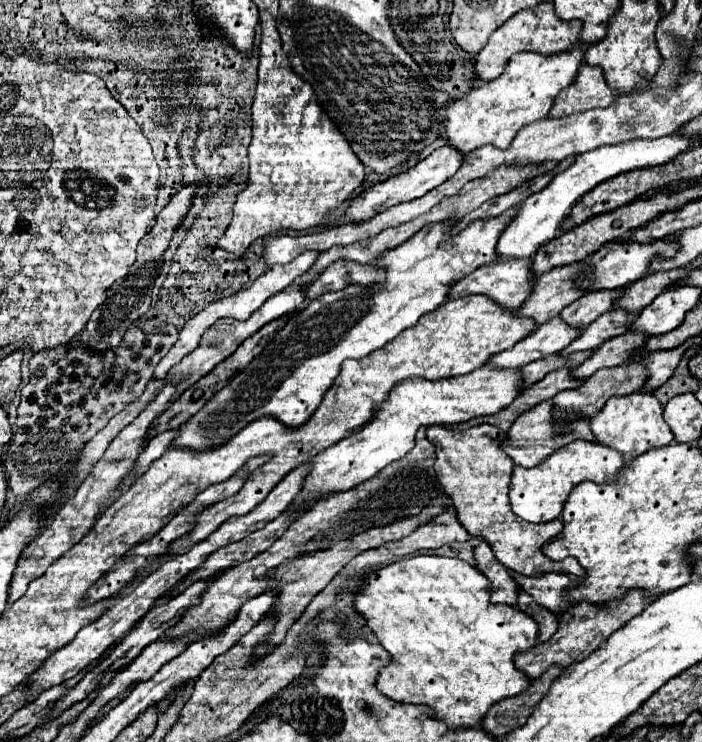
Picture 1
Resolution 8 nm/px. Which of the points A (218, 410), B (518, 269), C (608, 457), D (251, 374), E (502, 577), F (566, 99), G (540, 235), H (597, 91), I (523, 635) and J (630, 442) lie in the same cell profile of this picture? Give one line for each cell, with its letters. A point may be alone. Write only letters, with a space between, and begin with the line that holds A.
A D
B
C
E
F H
G
I
J

